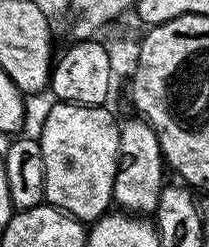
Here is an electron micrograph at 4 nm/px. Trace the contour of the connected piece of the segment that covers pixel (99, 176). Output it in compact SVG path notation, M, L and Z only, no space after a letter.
M54 102L39 138L43 149L43 169L45 170L44 202L50 207L58 207L59 210L66 211L68 215L74 215L86 225L96 223L110 210L113 203L121 128L118 120L113 120L113 115L107 108L108 106L105 105L85 107L81 103Z

